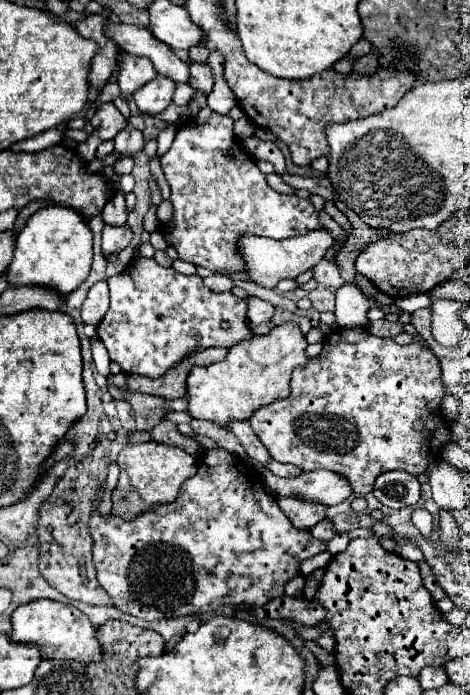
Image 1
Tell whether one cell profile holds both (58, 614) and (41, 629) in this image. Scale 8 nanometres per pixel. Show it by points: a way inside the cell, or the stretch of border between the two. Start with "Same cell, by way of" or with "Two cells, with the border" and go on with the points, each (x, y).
Same cell, by way of (47, 616)

